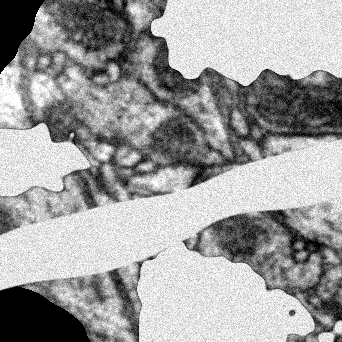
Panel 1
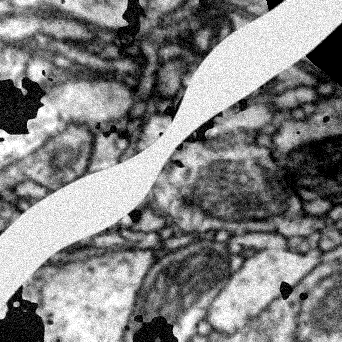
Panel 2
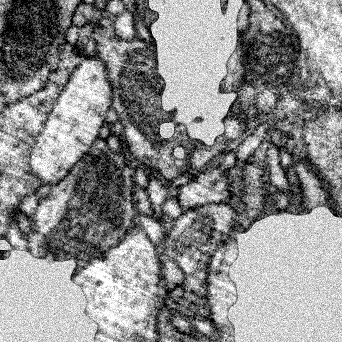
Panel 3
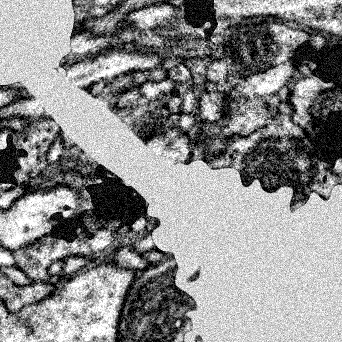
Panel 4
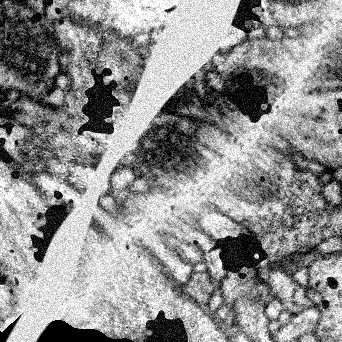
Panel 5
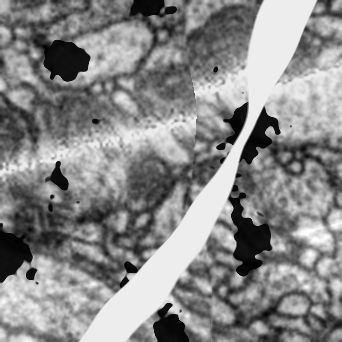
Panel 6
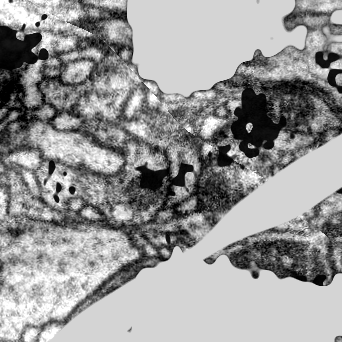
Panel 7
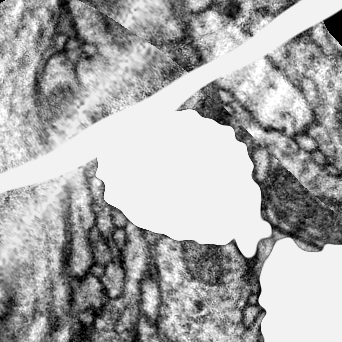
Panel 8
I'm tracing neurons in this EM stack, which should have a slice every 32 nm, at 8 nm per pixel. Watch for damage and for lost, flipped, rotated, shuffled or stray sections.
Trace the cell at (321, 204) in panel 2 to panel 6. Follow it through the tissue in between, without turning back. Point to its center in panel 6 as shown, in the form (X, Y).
(23, 97)

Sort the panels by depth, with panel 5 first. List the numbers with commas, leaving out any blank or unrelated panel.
5, 8, 1, 6, 7, 4, 3, 2

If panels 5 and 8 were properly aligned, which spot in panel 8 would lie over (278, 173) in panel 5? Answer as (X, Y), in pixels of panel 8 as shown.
(228, 272)

